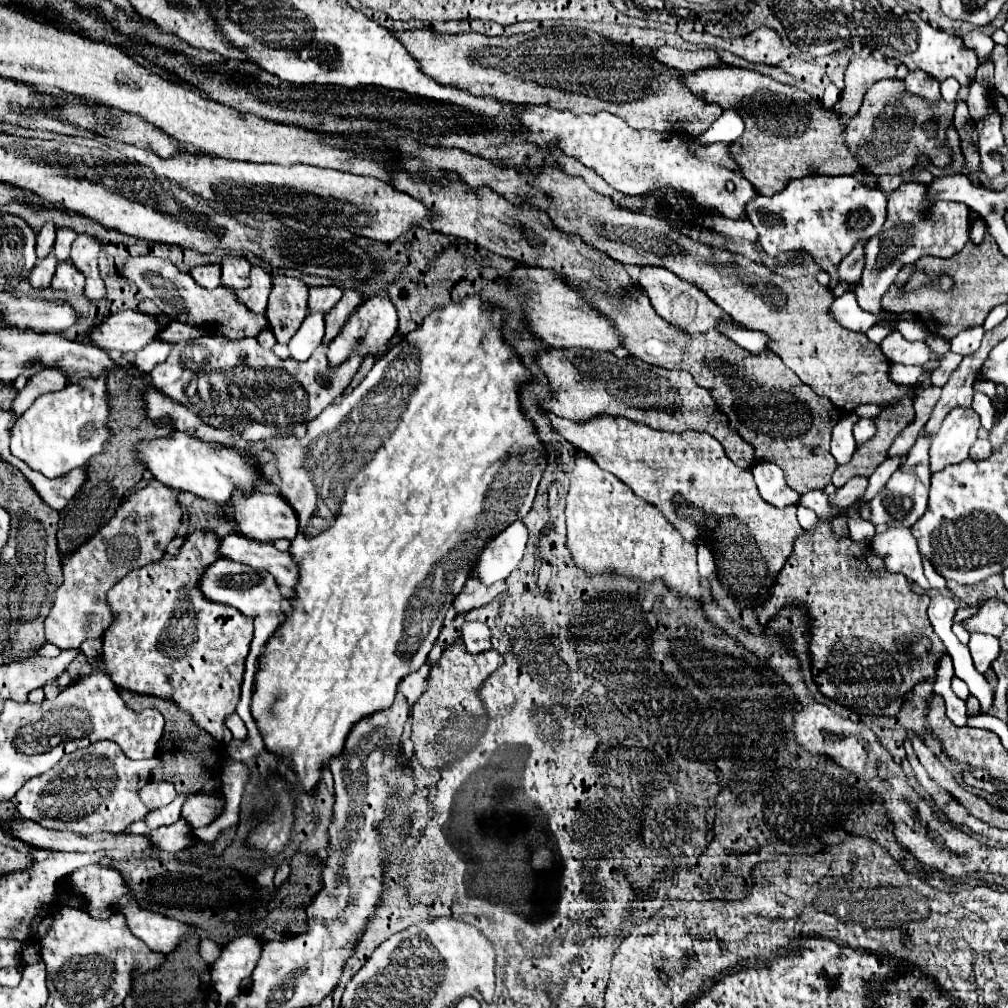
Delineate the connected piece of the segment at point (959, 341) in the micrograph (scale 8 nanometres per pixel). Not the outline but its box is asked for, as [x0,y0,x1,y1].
[950,325,984,357]

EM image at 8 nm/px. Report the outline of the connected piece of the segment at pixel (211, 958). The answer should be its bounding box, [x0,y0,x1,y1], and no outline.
[200,939,220,965]

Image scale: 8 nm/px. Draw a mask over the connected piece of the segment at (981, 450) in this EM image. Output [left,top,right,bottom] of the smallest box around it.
[970,439,992,459]

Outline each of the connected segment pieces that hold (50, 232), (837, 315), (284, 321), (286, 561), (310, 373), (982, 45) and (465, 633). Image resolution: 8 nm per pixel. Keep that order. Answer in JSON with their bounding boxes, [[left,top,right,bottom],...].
[[36,223,56,259],[832,293,898,333],[266,277,308,343],[220,533,298,599],[150,337,362,441],[962,29,994,63],[460,623,492,653]]

